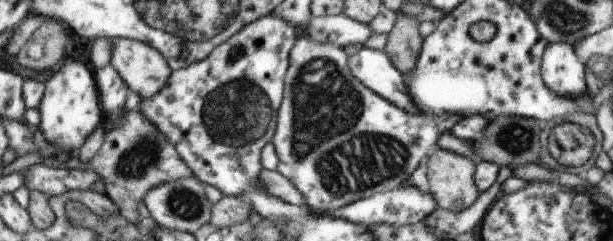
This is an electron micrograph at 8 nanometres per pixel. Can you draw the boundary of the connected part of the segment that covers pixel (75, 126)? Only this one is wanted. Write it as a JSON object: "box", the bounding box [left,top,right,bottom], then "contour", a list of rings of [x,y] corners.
{"box":[37,59,104,154],"contour":[[[68,59],[44,86],[39,106],[41,123],[37,128],[43,132],[48,142],[65,149],[69,154],[77,154],[85,138],[104,122],[94,74],[85,64]]]}

